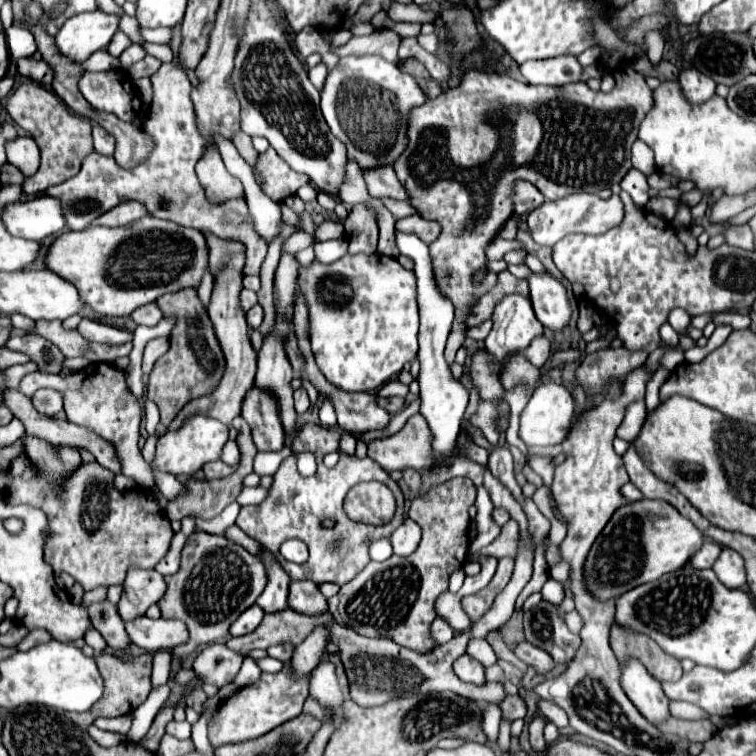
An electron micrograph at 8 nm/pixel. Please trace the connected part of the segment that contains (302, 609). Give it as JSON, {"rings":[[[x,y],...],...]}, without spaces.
{"rings":[[[297,580],[291,582],[289,608],[305,616],[315,616],[327,612],[327,600],[319,592],[317,584],[313,584],[311,580]]]}

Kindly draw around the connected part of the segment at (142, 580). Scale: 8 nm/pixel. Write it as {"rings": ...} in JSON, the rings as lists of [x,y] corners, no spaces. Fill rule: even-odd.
{"rings":[[[131,566],[131,570],[127,570],[123,588],[125,592],[117,606],[119,606],[121,618],[129,622],[137,616],[143,616],[151,604],[159,602],[159,598],[167,590],[167,584],[165,584],[165,578],[157,570]]]}

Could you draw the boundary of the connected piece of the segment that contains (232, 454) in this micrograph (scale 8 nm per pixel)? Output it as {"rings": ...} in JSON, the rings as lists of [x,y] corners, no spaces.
{"rings":[[[229,440],[225,446],[223,446],[223,454],[221,454],[221,460],[229,466],[235,466],[239,462],[239,448],[235,444],[235,440]]]}

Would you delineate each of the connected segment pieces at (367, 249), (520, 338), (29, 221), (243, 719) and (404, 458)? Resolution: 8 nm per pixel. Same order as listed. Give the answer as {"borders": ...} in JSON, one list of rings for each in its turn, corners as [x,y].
{"borders":[[[[361,204],[353,206],[349,212],[349,218],[343,222],[343,226],[345,226],[345,240],[349,244],[349,254],[373,254],[375,252],[379,228],[377,228],[375,216],[365,206],[361,206]]],[[[521,294],[505,296],[493,310],[493,328],[485,338],[487,350],[505,356],[529,346],[531,338],[543,334],[543,326],[531,310],[529,298]]],[[[41,196],[37,200],[19,204],[7,204],[7,230],[15,236],[43,242],[47,236],[65,230],[63,202],[53,196]]],[[[285,662],[283,672],[277,674],[263,674],[259,682],[241,688],[231,698],[223,700],[219,704],[219,712],[215,720],[209,726],[209,740],[213,746],[223,746],[231,742],[243,742],[259,738],[261,734],[267,734],[269,730],[277,728],[279,724],[285,724],[291,718],[297,718],[301,714],[303,702],[309,696],[307,694],[307,678],[293,678],[291,676],[291,664]]],[[[415,414],[397,434],[373,440],[367,446],[367,456],[387,472],[403,470],[403,466],[415,470],[427,466],[427,458],[431,458],[431,432],[425,418]]]]}

